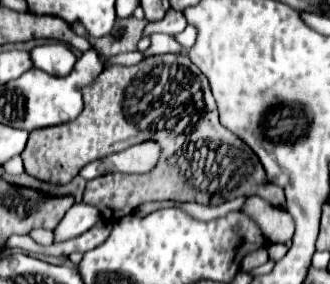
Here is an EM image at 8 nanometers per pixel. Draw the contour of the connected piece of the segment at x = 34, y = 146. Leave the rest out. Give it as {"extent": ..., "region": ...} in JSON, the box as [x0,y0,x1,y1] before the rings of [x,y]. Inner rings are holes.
{"extent":[21,56,285,222],"region":[[[149,56],[131,68],[111,66],[101,72],[97,82],[83,90],[83,100],[85,108],[77,120],[33,130],[21,158],[29,176],[43,182],[67,184],[85,164],[101,156],[121,152],[147,140],[157,142],[161,146],[161,158],[151,172],[115,172],[87,182],[83,200],[99,208],[105,222],[117,222],[139,204],[151,200],[217,206],[239,196],[259,196],[271,206],[285,210],[283,190],[267,182],[255,152],[221,126],[209,82],[187,56]]]}

